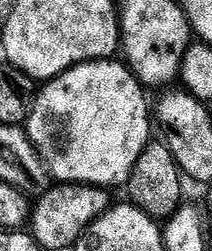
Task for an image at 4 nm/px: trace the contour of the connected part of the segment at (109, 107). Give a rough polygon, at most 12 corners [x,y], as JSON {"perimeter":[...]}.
{"perimeter":[[115,59],[38,90],[25,126],[59,183],[126,186],[153,137]]}

